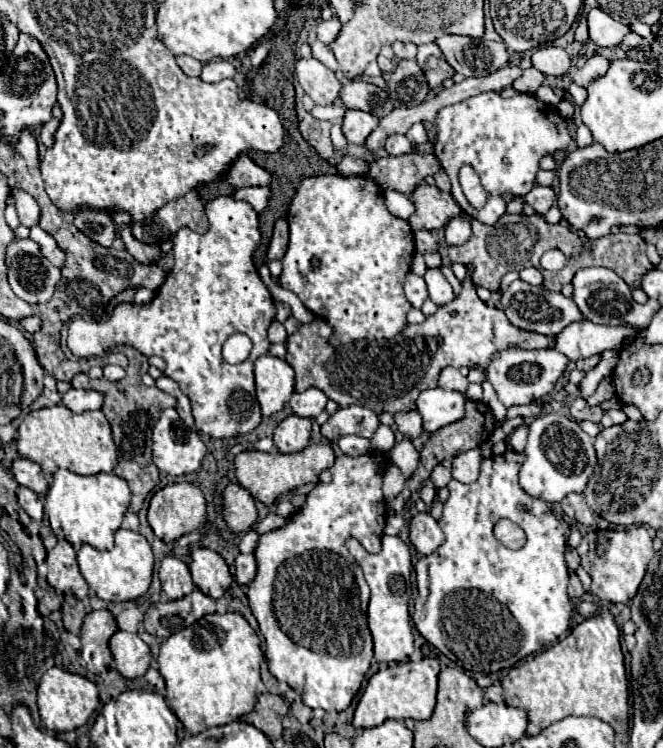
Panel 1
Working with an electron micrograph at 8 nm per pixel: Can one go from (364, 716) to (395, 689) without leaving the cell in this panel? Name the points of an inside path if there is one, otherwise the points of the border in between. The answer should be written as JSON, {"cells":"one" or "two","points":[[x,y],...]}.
{"cells":"one","points":[[374,709]]}

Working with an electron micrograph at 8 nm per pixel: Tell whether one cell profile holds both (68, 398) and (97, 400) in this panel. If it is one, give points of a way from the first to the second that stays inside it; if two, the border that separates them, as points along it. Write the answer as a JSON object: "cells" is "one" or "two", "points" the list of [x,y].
{"cells":"one","points":[[81,402]]}

